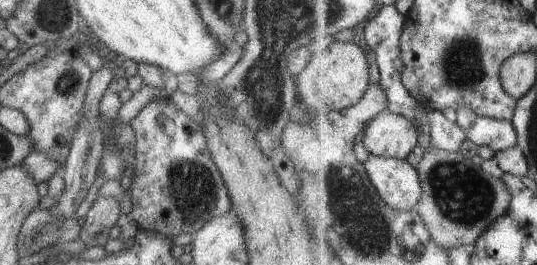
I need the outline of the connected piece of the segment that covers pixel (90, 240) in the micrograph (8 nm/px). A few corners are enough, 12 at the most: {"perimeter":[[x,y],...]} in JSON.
{"perimeter":[[112,197],[94,201],[80,229],[87,248],[105,245],[99,229],[111,229],[121,215]]}

